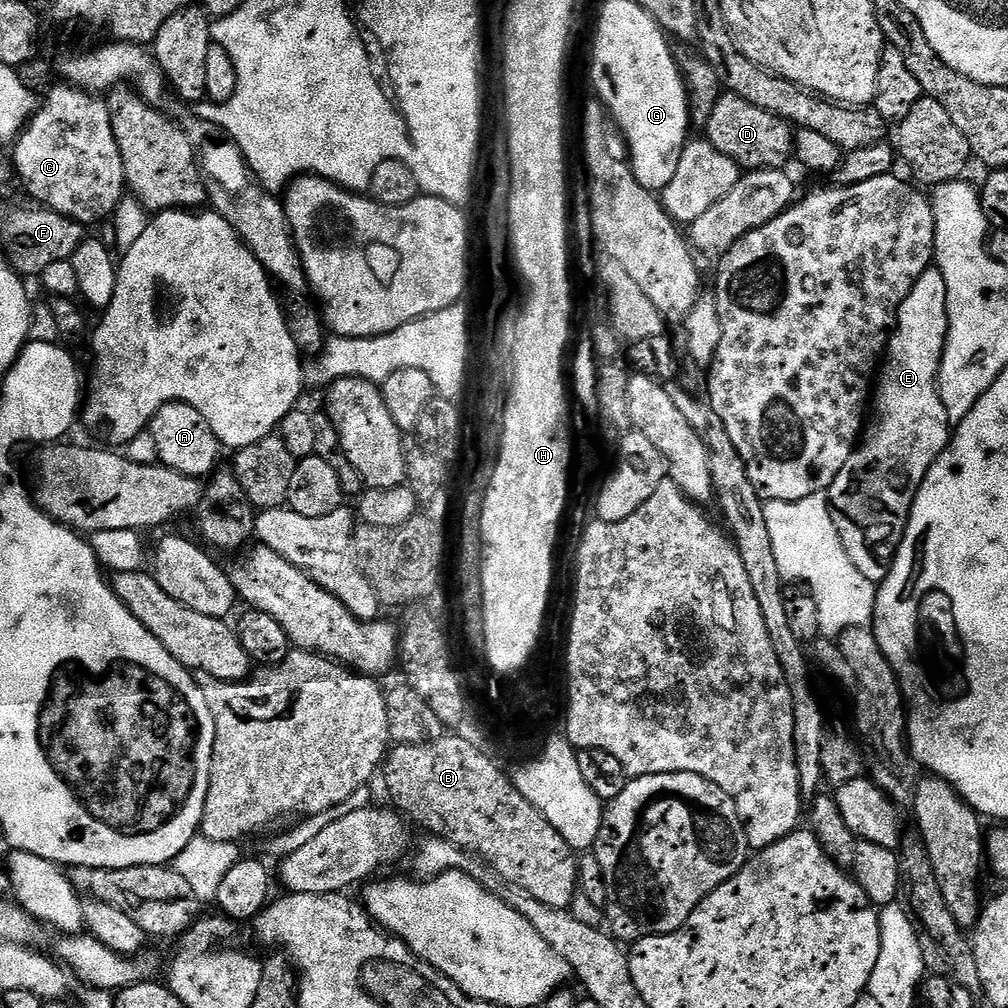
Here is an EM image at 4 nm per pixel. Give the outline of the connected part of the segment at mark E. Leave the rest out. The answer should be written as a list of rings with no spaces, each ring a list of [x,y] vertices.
[[[935,266],[924,271],[922,278],[918,278],[918,282],[914,282],[914,290],[910,290],[910,294],[906,298],[906,302],[902,302],[900,313],[896,319],[896,329],[892,332],[892,339],[888,342],[888,350],[886,359],[878,373],[878,387],[874,392],[874,412],[876,408],[876,417],[871,417],[870,427],[867,429],[866,435],[859,441],[858,447],[852,453],[850,462],[846,462],[846,466],[842,466],[842,474],[838,474],[838,478],[834,478],[830,489],[830,504],[837,513],[840,512],[856,527],[858,535],[864,539],[864,544],[868,547],[868,552],[864,552],[858,556],[858,567],[865,576],[873,581],[883,581],[886,575],[885,565],[880,565],[876,560],[891,561],[895,557],[896,551],[900,548],[900,540],[904,536],[904,531],[908,529],[908,519],[912,516],[912,507],[916,501],[918,490],[922,486],[922,482],[926,478],[926,474],[930,470],[930,466],[934,466],[934,462],[944,453],[944,449],[948,447],[954,432],[950,425],[950,417],[948,415],[945,400],[940,392],[940,368],[943,366],[944,351],[948,345],[948,290],[946,278],[942,274],[942,270]]]

